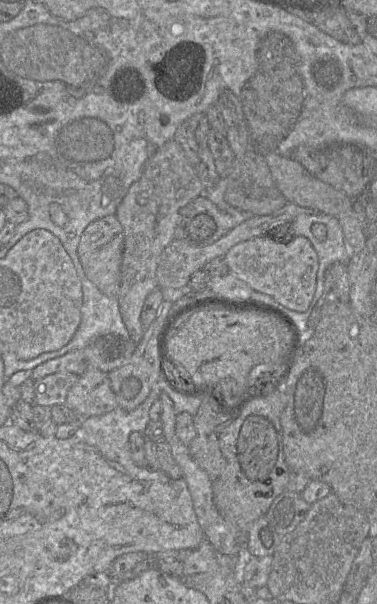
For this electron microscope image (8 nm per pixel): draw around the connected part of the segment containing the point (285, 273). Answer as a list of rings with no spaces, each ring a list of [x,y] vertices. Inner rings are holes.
[[[270,236],[255,237],[234,245],[223,259],[229,273],[245,282],[252,290],[266,294],[280,305],[296,312],[304,312],[310,306],[316,289],[319,261],[314,247],[306,237],[294,236],[289,243],[275,241]]]

